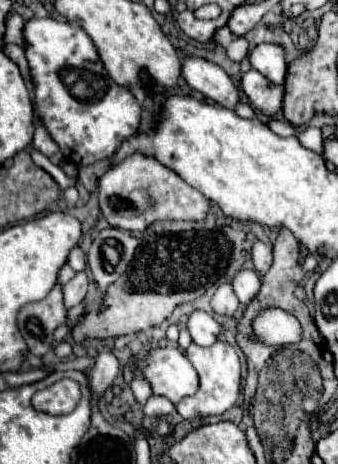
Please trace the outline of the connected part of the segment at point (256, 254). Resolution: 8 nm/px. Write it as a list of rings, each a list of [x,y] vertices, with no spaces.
[[[256,243],[254,249],[252,249],[252,261],[254,261],[254,267],[260,275],[264,275],[270,265],[272,265],[272,245],[268,243]]]

